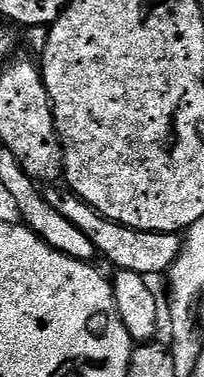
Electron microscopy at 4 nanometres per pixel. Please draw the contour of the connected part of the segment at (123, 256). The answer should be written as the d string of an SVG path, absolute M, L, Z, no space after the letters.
M48 186L45 194L49 205L53 205L53 209L61 213L61 217L77 225L77 229L81 229L81 233L85 233L93 241L96 252L100 256L104 255L119 271L132 271L144 277L159 274L162 276L171 270L171 266L177 261L179 252L183 248L184 240L170 231L138 231L132 227L114 223L113 220L100 215L97 209L93 209L66 186Z

